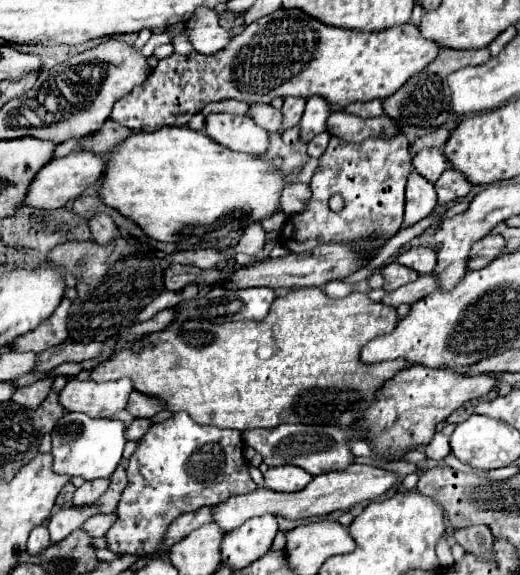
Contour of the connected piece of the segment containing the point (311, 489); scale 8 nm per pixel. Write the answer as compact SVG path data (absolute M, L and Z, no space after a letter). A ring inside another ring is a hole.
M351 464L349 468L341 472L327 472L321 476L315 476L309 486L303 492L293 492L293 494L281 494L273 492L267 488L257 488L249 494L241 496L231 496L219 504L213 506L213 522L223 530L231 532L239 528L243 522L255 516L281 516L287 520L303 520L303 518L313 518L313 516L327 516L335 510L347 510L353 504L365 502L365 500L375 500L381 494L385 494L393 484L397 484L401 478L397 474L391 474L383 468L375 466L365 466L365 464Z

